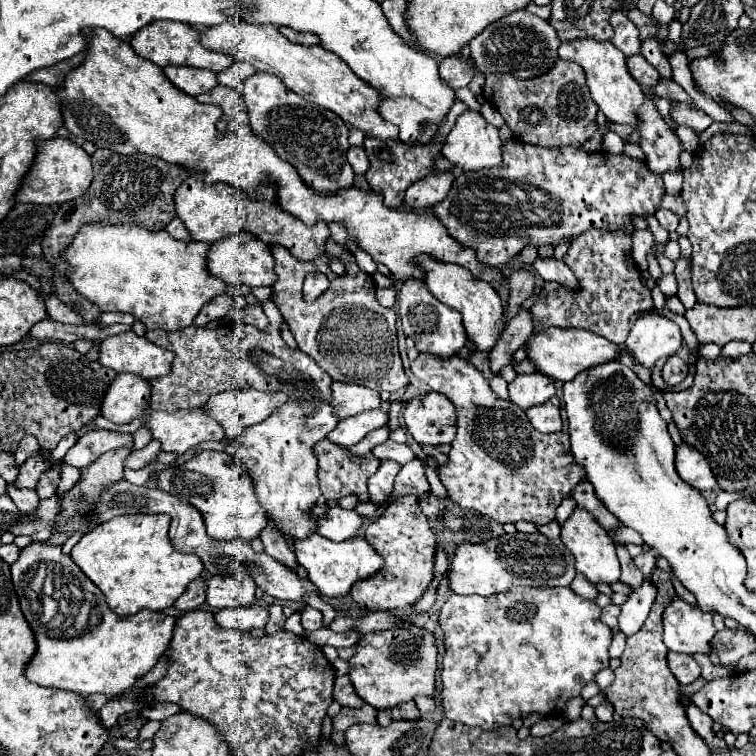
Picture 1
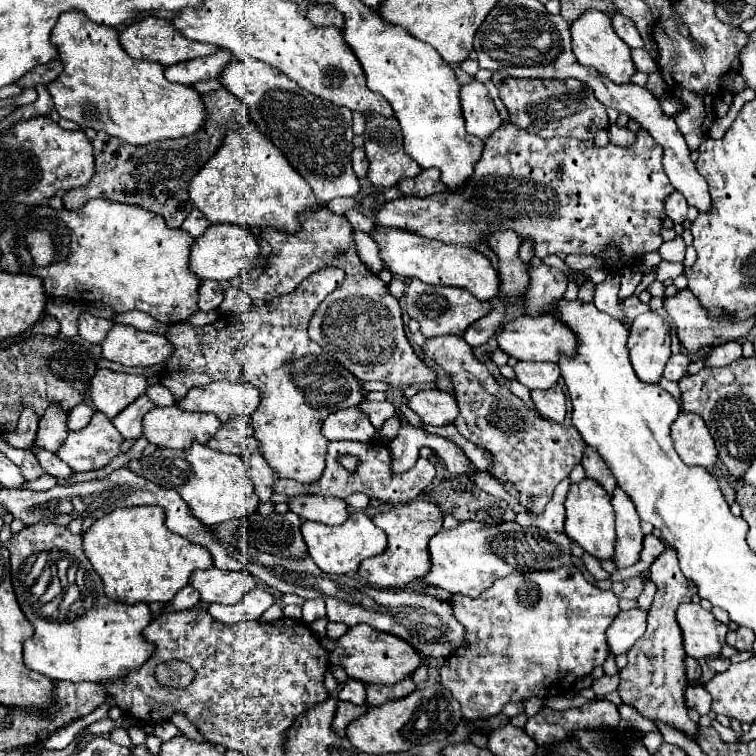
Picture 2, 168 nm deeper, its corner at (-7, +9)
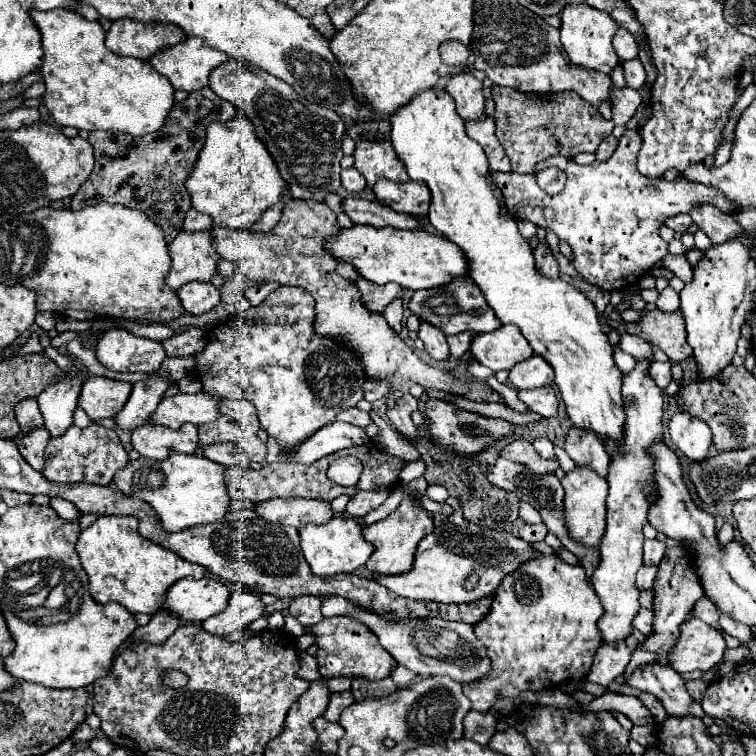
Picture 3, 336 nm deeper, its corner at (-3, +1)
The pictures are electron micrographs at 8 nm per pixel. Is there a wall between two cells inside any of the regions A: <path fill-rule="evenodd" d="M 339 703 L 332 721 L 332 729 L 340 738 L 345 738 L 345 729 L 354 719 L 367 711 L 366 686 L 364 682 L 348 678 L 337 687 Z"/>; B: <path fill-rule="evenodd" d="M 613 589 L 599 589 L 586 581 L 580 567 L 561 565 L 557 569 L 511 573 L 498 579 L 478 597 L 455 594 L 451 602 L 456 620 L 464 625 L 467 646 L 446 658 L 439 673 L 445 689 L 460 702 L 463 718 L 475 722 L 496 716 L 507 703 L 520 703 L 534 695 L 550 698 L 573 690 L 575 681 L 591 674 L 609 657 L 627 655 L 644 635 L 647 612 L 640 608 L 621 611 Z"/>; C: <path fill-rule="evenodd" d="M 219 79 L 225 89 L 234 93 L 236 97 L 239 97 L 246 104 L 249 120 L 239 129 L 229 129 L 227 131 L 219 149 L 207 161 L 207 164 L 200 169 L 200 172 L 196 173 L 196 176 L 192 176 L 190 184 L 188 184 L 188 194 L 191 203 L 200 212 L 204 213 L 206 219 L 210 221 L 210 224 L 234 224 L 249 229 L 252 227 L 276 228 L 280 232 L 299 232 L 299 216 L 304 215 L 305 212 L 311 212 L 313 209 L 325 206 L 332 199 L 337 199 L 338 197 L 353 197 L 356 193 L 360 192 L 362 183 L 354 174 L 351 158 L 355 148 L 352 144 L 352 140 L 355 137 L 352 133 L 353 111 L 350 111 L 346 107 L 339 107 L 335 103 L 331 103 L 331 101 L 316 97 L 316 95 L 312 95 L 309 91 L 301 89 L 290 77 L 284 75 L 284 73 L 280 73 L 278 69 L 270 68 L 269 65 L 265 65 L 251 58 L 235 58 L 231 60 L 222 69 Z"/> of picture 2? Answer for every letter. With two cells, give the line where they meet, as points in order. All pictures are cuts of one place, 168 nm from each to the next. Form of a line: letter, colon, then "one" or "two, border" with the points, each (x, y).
A: two, border (339, 701), (349, 701), (358, 705), (366, 704)
B: two, border (620, 610), (605, 630), (605, 643), (609, 653)
C: two, border (249, 120), (285, 156), (288, 163), (305, 182), (313, 195), (325, 204)

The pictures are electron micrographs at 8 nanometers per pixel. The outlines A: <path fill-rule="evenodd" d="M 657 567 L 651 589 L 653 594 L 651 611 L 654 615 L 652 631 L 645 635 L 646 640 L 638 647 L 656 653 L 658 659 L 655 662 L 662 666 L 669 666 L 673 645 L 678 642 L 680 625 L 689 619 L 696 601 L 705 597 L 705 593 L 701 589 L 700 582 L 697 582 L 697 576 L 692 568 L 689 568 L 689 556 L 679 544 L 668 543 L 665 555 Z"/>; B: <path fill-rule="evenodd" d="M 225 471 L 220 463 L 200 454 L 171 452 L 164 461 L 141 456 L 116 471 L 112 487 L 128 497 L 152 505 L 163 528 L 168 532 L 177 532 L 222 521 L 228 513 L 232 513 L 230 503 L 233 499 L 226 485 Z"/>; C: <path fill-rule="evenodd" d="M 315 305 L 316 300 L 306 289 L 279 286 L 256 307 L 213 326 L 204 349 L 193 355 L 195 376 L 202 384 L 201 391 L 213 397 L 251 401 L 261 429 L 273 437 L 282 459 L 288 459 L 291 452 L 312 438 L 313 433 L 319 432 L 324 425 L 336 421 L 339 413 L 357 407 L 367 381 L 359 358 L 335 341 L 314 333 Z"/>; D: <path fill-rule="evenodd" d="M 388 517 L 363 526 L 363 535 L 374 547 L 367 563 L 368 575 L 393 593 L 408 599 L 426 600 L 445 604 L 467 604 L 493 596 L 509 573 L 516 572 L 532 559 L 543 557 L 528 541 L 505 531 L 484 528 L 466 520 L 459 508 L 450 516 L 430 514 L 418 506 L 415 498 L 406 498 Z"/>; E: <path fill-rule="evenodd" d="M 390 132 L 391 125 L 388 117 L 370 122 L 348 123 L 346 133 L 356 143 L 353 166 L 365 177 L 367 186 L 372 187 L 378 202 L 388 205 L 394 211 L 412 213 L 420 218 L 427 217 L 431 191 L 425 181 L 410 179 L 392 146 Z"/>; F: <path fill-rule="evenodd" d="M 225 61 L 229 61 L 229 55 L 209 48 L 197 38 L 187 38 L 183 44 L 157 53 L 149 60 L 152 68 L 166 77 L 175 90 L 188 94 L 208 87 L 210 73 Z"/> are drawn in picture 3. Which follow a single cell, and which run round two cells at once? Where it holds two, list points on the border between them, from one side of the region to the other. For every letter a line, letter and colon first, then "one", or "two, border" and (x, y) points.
A: one
B: one
C: one
D: two, border (434, 515), (433, 529), (415, 548), (413, 567), (400, 574), (375, 574), (373, 576)
E: two, border (411, 180), (379, 179), (372, 187)
F: one

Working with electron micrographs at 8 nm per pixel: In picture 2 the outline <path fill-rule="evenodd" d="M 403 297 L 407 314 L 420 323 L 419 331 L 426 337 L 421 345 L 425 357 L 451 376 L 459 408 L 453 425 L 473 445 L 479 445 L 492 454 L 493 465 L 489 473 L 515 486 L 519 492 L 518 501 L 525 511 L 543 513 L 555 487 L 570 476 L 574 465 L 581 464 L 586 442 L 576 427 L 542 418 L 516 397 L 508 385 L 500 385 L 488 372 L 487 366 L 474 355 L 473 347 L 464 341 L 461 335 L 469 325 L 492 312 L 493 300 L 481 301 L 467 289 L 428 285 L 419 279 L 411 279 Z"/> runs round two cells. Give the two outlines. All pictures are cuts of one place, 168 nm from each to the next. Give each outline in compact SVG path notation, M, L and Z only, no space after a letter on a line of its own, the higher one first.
M411 279L405 288L406 311L410 318L420 323L419 331L426 339L438 336L461 336L474 321L492 312L493 300L481 301L472 296L467 289L452 286L433 286Z
M438 336L421 345L425 357L439 365L451 376L454 385L453 394L459 408L458 417L454 421L461 436L466 437L473 445L486 449L492 454L493 465L489 473L502 482L510 482L519 492L518 501L525 511L540 514L546 510L546 505L552 499L555 487L570 476L574 465L581 464L586 442L578 433L576 427L551 422L542 418L537 411L532 411L526 403L516 397L508 385L500 385L488 372L487 366L481 363L473 353L473 347L468 345L462 336Z

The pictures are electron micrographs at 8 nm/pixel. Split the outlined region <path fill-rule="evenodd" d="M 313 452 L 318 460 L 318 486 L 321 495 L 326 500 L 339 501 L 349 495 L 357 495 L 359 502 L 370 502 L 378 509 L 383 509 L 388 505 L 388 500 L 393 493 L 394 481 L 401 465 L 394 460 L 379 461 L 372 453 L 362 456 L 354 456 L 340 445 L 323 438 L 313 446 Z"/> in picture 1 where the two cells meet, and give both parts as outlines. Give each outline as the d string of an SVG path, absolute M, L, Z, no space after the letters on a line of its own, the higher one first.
M323 438L313 446L313 452L318 460L318 486L321 495L326 500L339 501L341 498L349 495L357 495L359 502L368 502L367 499L367 481L369 477L377 472L380 461L372 453L362 456L354 456L340 445Z
M394 460L380 461L377 472L374 472L367 481L368 502L377 506L380 511L388 505L388 500L393 493L395 478L401 467Z

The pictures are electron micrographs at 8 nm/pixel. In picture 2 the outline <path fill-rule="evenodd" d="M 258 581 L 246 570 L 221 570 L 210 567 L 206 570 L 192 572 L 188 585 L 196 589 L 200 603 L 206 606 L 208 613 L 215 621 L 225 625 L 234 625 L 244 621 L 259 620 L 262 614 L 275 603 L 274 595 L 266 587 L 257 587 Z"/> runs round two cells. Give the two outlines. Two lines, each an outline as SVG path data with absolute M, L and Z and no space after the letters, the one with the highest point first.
M214 566L193 571L188 580L188 585L196 589L204 606L211 603L235 605L248 591L257 588L257 583L246 570L221 570Z
M261 586L248 591L235 605L211 603L206 609L215 621L225 625L234 625L244 621L259 620L262 614L275 603L274 595Z

